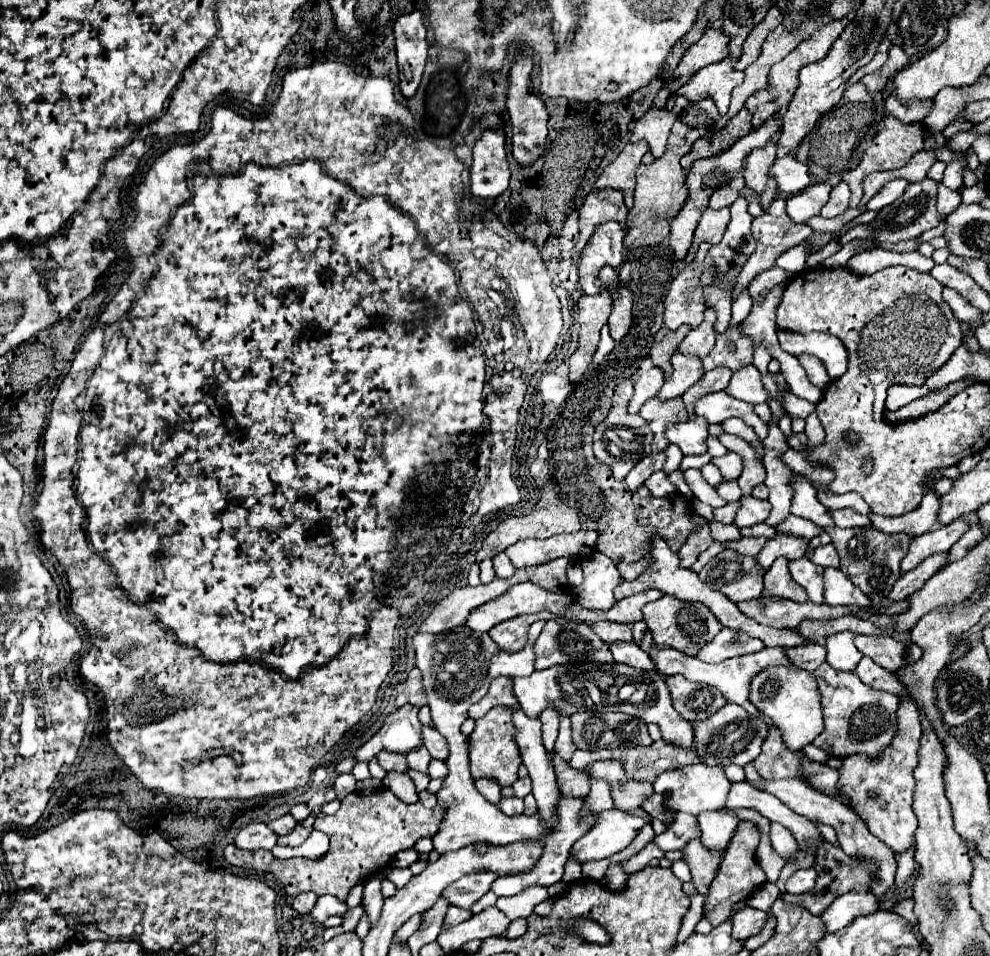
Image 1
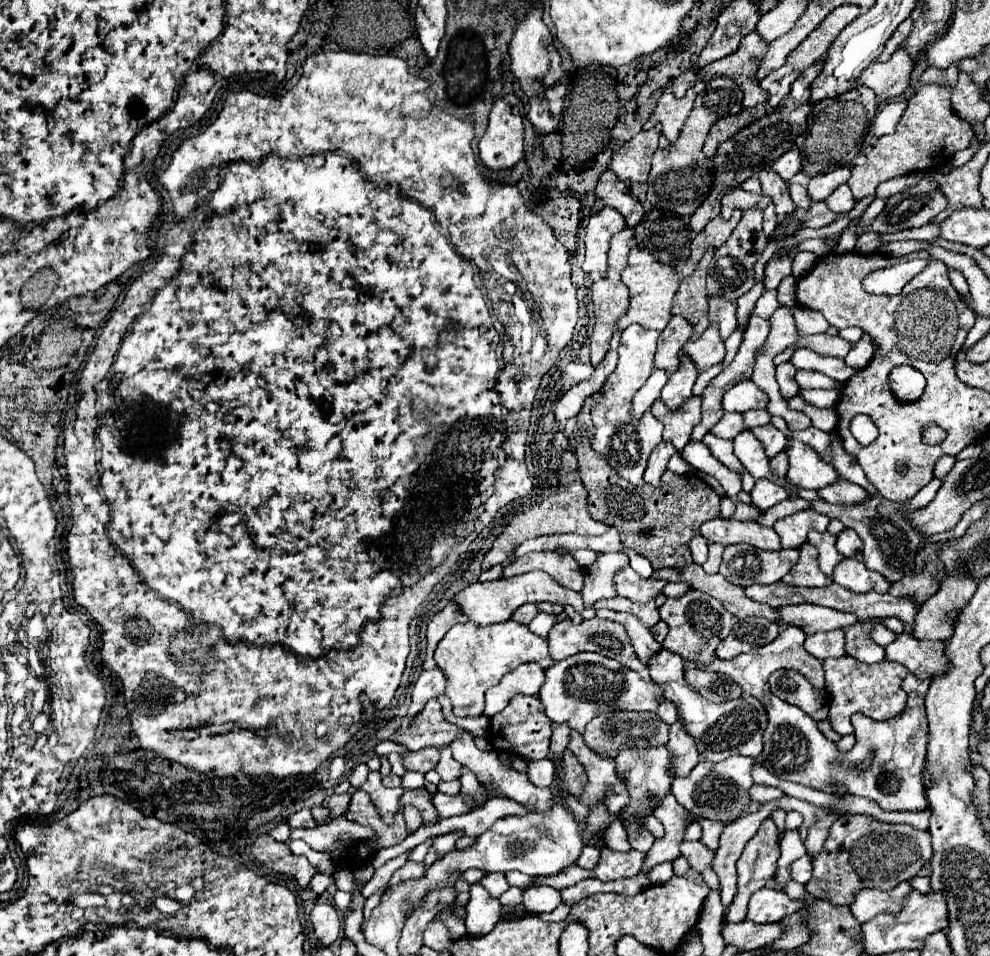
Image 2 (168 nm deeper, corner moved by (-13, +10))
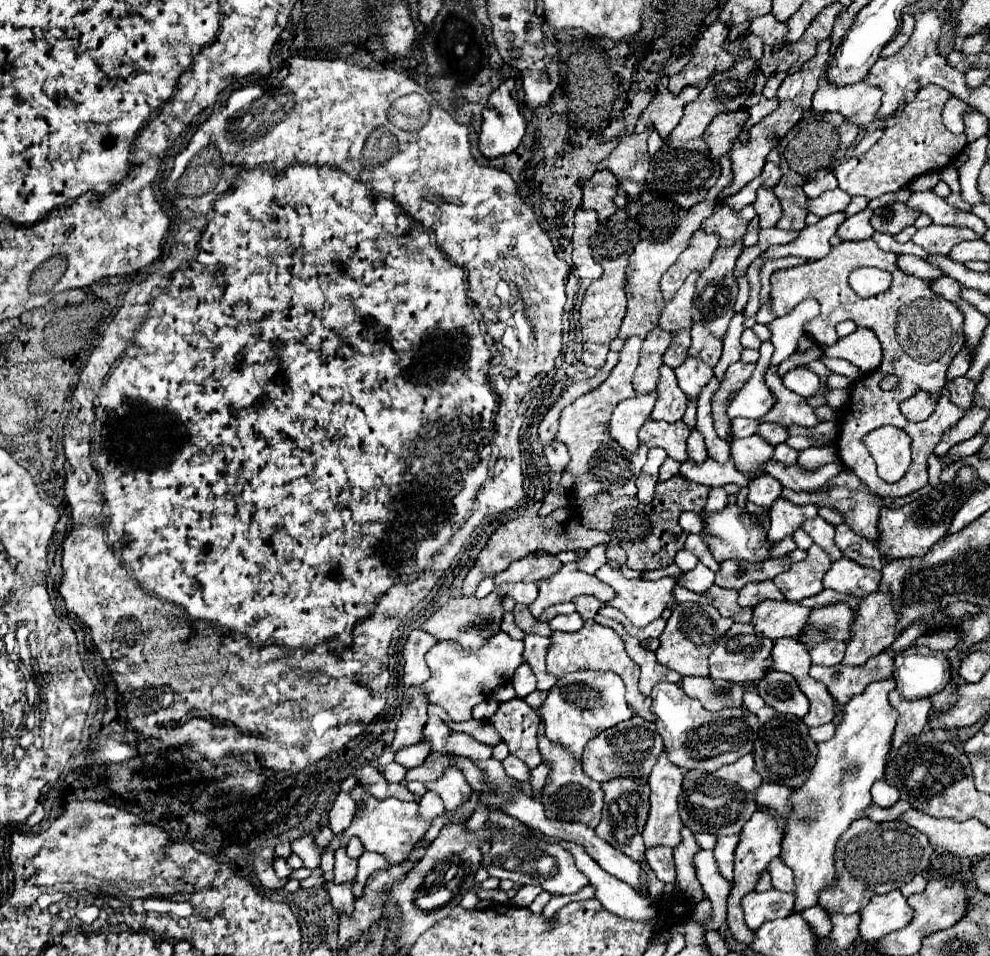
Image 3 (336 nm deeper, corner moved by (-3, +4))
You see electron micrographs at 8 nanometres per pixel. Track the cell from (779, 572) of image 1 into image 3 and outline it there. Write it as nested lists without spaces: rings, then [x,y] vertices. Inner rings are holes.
[[[812,545],[808,549],[808,557],[800,563],[794,563],[788,571],[776,575],[774,583],[788,601],[802,601],[806,597],[818,595],[824,589],[822,577],[830,565],[832,561],[824,549]]]

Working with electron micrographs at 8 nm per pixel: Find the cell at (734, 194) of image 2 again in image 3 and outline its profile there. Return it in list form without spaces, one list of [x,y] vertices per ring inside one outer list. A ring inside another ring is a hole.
[[[718,203],[714,213],[708,219],[704,219],[700,229],[708,231],[708,233],[716,233],[720,237],[718,249],[724,249],[742,239],[742,235],[746,233],[746,225],[748,223],[744,219],[740,219],[736,211],[732,211],[724,203]]]

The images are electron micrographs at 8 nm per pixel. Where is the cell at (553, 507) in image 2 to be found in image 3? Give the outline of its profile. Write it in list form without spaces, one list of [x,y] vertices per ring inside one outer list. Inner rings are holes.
[[[538,501],[533,506],[528,507],[522,517],[512,519],[504,525],[500,525],[488,539],[488,545],[480,551],[474,567],[468,571],[466,579],[464,579],[464,587],[462,587],[462,595],[474,595],[478,583],[490,575],[502,573],[508,569],[508,565],[514,559],[522,559],[534,551],[548,551],[548,553],[560,553],[560,551],[576,551],[576,549],[590,549],[592,545],[598,543],[608,543],[610,535],[604,531],[596,531],[596,529],[584,529],[580,523],[580,515],[574,509],[556,509],[554,513],[550,513],[548,517],[540,517],[538,510],[542,506],[542,502]]]

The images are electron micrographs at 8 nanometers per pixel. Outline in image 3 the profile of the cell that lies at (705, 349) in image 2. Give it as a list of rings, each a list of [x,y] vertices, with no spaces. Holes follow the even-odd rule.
[[[688,357],[684,361],[684,365],[674,369],[674,373],[676,373],[680,389],[692,401],[698,401],[698,395],[700,395],[702,387],[706,387],[708,381],[712,379],[712,369],[704,361],[700,361],[698,357]]]

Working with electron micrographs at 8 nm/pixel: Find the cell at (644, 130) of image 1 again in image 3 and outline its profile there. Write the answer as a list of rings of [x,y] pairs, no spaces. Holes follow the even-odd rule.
[[[684,87],[678,95],[660,93],[658,97],[652,99],[652,103],[648,105],[648,115],[650,115],[650,123],[660,133],[662,139],[666,139],[670,131],[680,123],[684,105],[694,101],[698,93],[700,91],[696,87]]]

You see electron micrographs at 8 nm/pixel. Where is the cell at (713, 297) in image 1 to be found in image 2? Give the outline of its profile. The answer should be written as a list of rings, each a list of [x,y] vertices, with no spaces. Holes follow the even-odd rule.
[[[712,295],[708,305],[710,305],[708,309],[710,321],[720,323],[720,337],[722,339],[730,337],[730,333],[736,329],[736,323],[738,323],[736,321],[736,303],[722,299],[720,295]]]

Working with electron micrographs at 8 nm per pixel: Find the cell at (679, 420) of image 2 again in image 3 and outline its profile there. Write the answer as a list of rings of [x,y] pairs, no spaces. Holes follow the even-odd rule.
[[[648,419],[640,429],[640,441],[646,447],[662,447],[668,453],[668,457],[680,463],[688,459],[688,449],[686,449],[688,435],[690,429],[688,425],[684,425],[684,421],[666,423],[666,421]]]

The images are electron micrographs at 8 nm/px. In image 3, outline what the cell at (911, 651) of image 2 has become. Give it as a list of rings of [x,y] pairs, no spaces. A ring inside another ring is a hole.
[[[912,647],[894,661],[896,691],[904,699],[922,699],[940,693],[952,679],[946,653]]]

